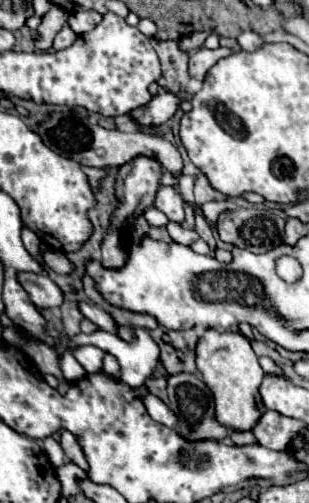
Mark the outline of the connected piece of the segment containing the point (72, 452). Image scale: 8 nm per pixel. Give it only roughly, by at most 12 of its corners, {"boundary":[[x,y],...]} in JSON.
{"boundary":[[61,432],[65,458],[87,470],[81,446],[71,432]]}

